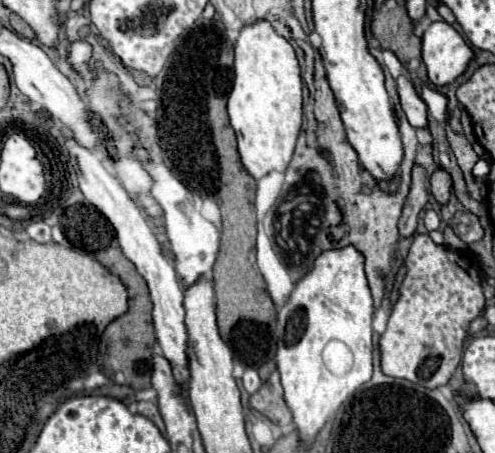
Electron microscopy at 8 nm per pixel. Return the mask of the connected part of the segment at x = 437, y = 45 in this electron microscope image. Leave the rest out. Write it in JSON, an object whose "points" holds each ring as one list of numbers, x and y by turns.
{"points":[[435,21,423,35,423,63,433,85,453,83,469,65,473,49,461,33,445,21]]}

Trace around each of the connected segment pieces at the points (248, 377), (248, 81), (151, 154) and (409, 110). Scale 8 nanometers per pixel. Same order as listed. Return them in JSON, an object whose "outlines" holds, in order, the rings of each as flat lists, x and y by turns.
{"outlines":[[[247,369,243,375,243,387,247,389,247,393,255,393,261,387,261,379,257,375,255,369]],[[257,21,243,27,235,43,235,81,227,99,227,113,237,137,241,163,253,179,261,179,271,171,283,173,287,169,301,131,301,89,301,69,291,43,277,35,267,21]],[[139,145,135,151,137,151,137,157,145,163,145,169,153,175,153,197,161,203,165,211,165,229,167,229,169,245,175,253,175,271,181,279,181,285,189,287,195,279,199,279,201,275,207,275,213,269,213,263,219,251,221,233,211,221,203,219,201,197,189,187,185,187,179,179,175,179,155,151,147,151]],[[399,77,397,87,399,87,399,97,401,97,401,107,403,107,409,123,413,127,427,129,429,127,429,123,427,123,427,105,419,97,419,93,415,91,413,83,407,81,405,77]]]}

